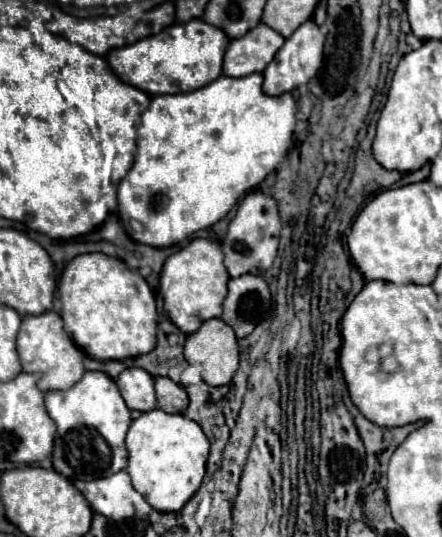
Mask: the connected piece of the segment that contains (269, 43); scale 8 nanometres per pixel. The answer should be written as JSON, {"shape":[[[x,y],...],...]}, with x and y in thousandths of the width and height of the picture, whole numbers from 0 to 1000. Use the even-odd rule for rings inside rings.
{"shape":[[[590,41],[550,71],[523,74],[505,112],[505,138],[563,142],[577,134],[595,134],[600,123],[618,112],[622,97],[640,86],[640,78],[645,71],[631,60]]]}

